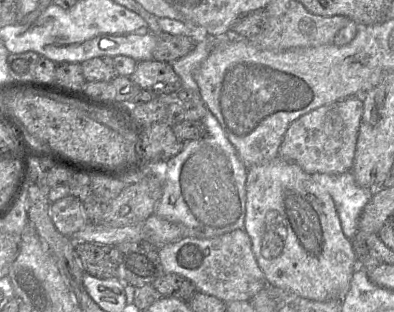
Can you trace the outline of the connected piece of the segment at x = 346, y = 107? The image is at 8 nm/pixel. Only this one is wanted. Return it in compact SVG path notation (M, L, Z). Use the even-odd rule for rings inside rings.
M362 96L347 97L310 111L289 126L279 149L279 157L297 164L308 174L351 171L362 113Z

